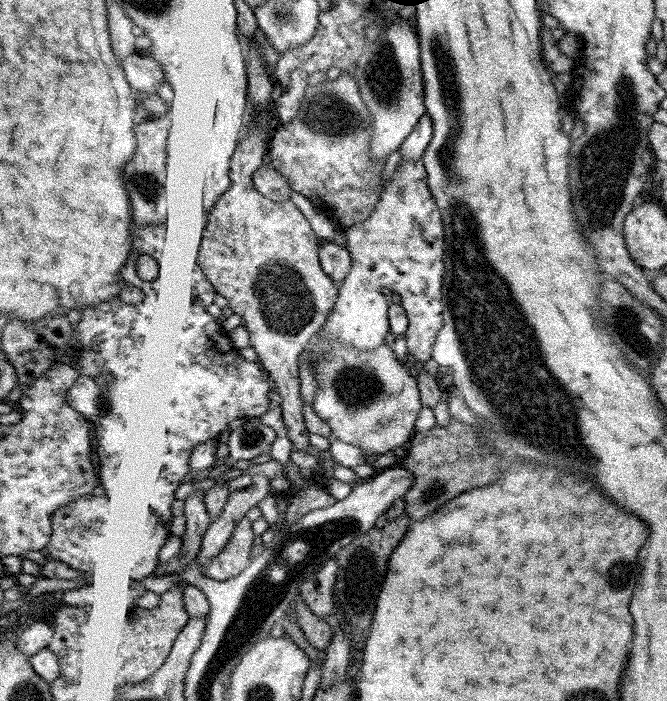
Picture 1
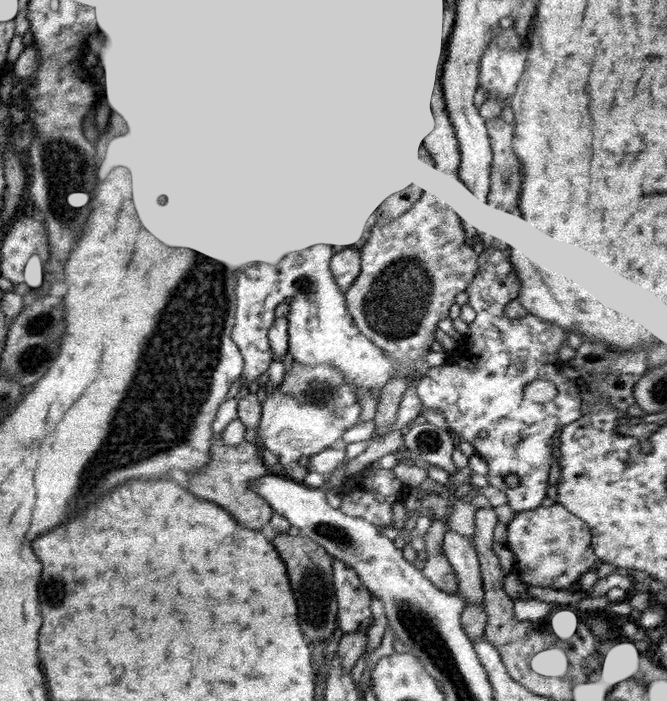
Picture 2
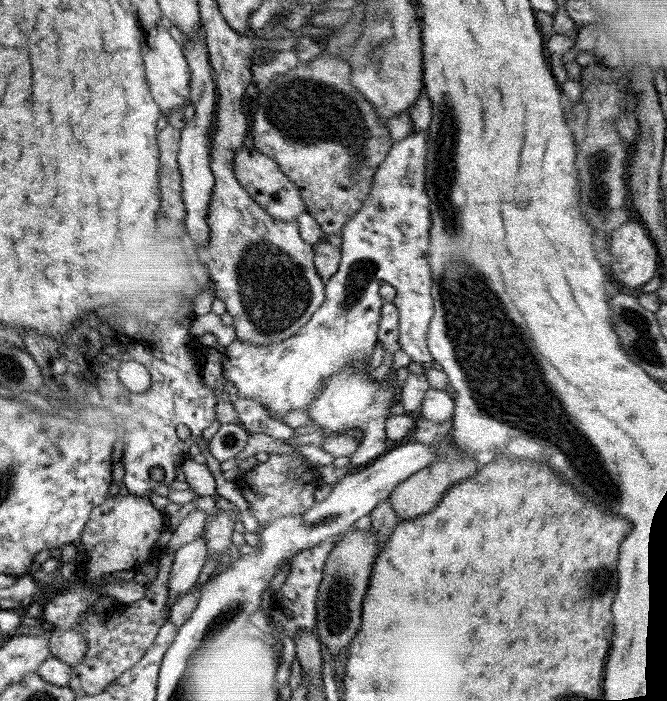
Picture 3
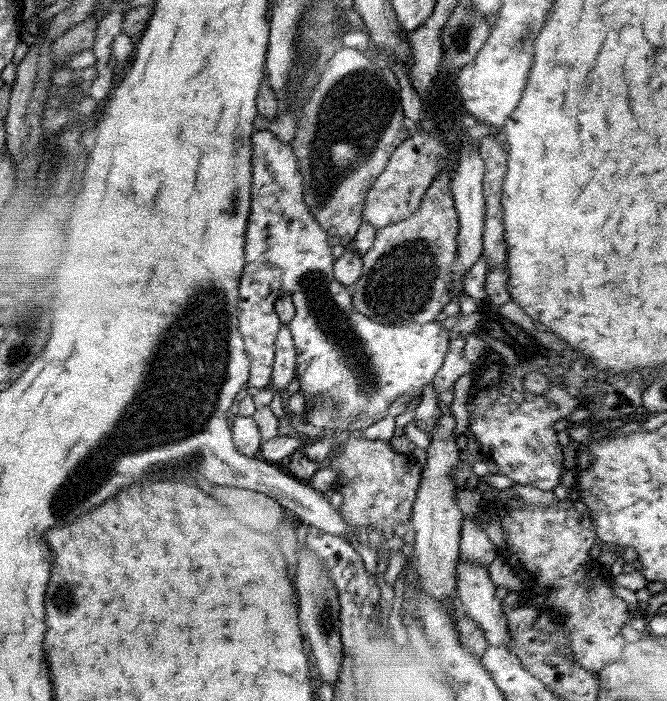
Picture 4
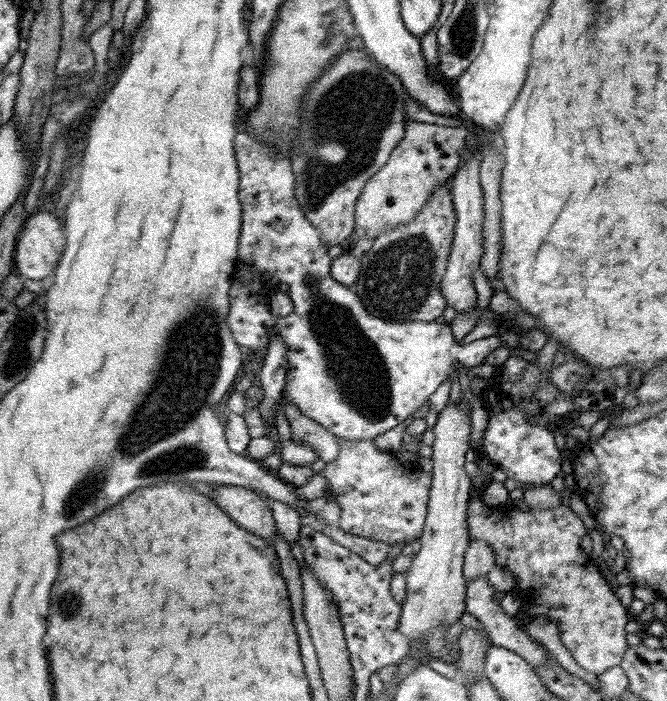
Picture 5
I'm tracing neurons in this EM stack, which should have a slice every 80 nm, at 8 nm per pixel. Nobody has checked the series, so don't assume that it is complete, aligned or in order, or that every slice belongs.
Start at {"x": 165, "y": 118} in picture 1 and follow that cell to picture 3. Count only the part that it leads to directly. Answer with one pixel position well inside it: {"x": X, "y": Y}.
{"x": 171, "y": 223}

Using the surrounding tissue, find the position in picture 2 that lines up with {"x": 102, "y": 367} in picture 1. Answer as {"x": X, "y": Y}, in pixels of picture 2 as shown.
{"x": 545, "y": 378}

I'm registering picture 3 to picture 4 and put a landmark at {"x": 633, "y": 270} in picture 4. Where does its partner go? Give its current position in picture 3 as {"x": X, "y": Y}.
{"x": 26, "y": 236}

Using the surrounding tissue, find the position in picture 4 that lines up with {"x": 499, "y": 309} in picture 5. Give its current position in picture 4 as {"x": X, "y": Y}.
{"x": 498, "y": 315}

